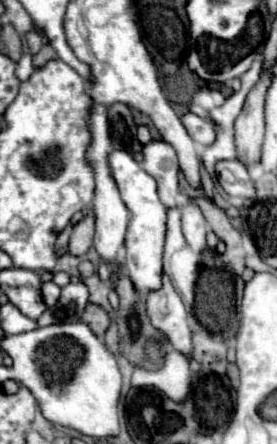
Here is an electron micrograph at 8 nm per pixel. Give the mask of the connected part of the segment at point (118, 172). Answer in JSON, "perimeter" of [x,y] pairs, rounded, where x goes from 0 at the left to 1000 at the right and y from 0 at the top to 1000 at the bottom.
{"perimeter":[[[408,340],[394,349],[394,372],[401,372],[408,399],[430,417],[437,448],[473,480],[473,498],[458,507],[458,529],[451,529],[451,565],[458,565],[451,570],[451,606],[458,606],[466,624],[480,628],[487,651],[502,651],[502,660],[574,651],[581,619],[588,619],[581,574],[588,574],[588,547],[596,547],[603,471],[574,453],[567,412],[545,394],[523,390],[523,381],[466,345]]]}

